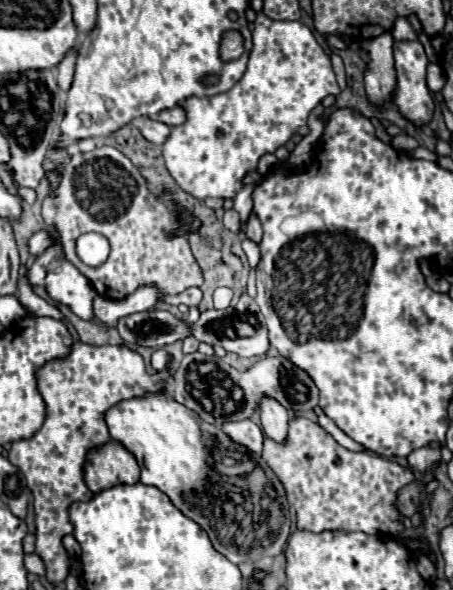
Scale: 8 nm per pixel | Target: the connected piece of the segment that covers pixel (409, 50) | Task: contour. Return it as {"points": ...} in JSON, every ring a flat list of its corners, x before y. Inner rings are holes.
{"points":[[395,41,393,43,393,55,395,55,395,73,397,73,397,89,393,91,391,101,397,105,399,113,415,123,415,125,427,125,433,117,435,111,435,103,431,97,431,91,425,83,425,73,427,73,427,65,429,59,425,55,425,49,421,43,417,41]]}

